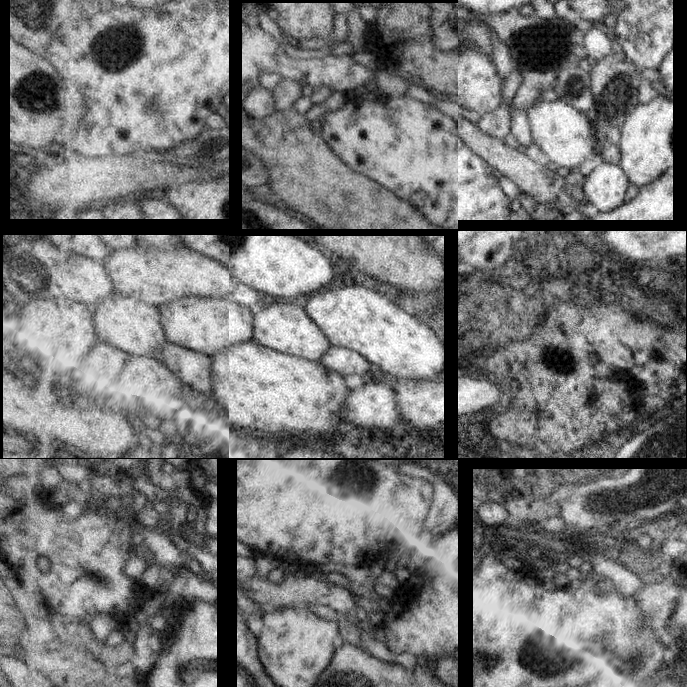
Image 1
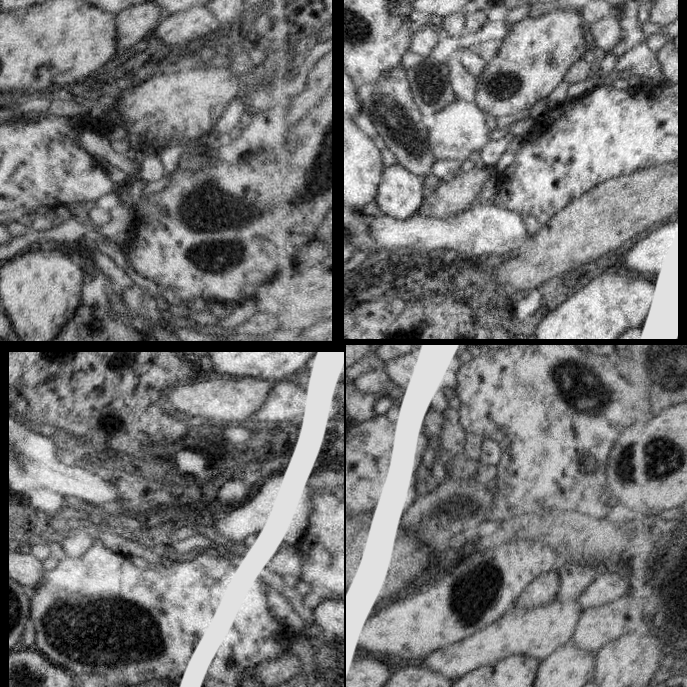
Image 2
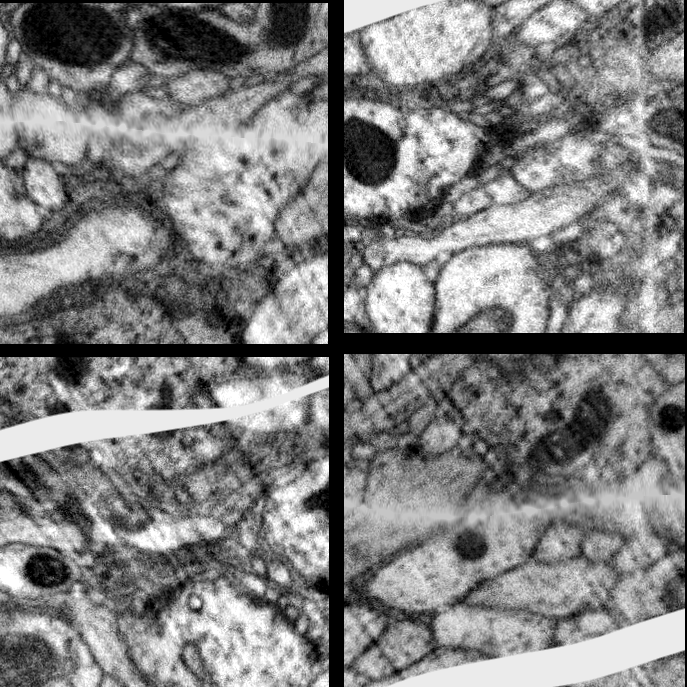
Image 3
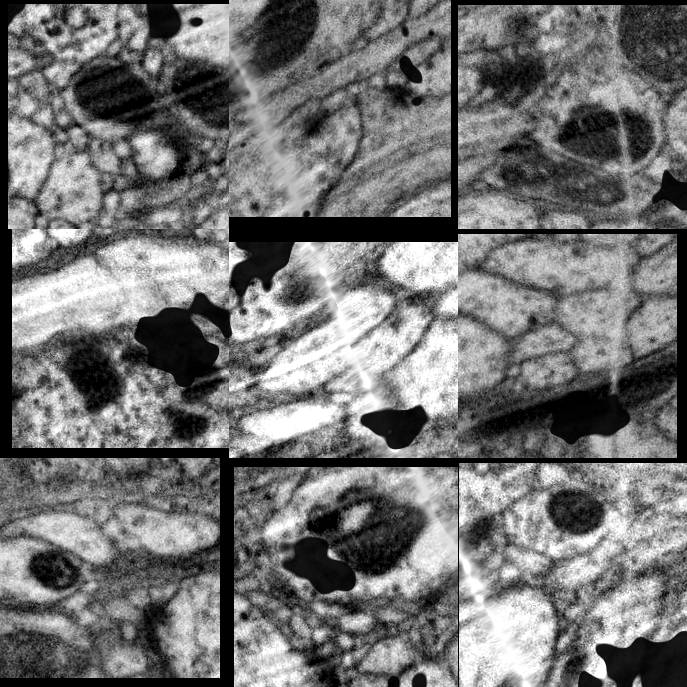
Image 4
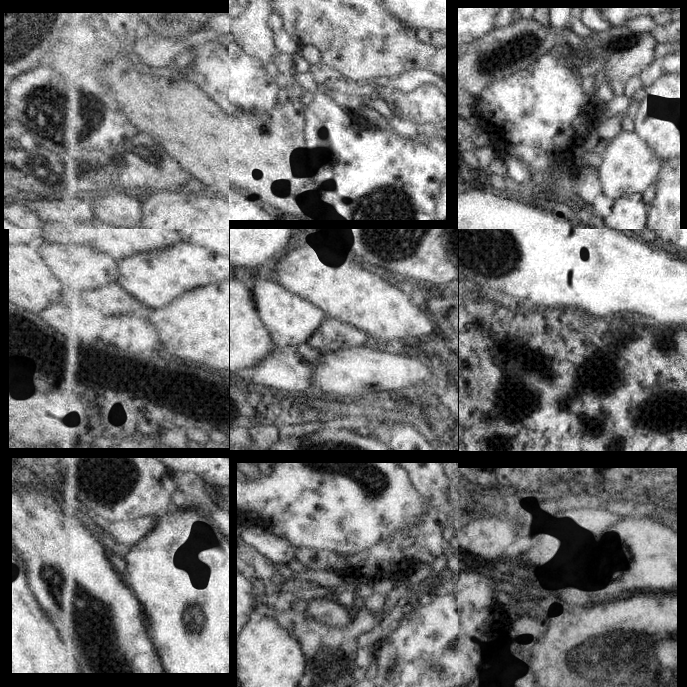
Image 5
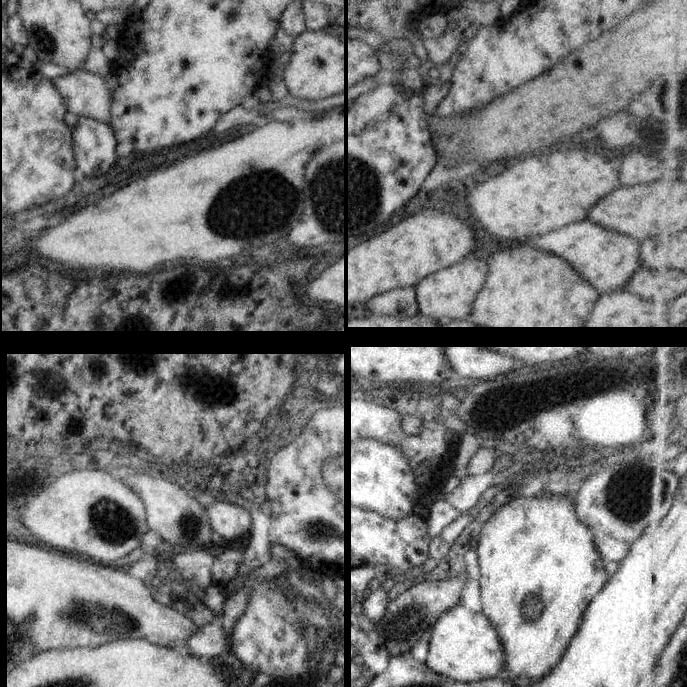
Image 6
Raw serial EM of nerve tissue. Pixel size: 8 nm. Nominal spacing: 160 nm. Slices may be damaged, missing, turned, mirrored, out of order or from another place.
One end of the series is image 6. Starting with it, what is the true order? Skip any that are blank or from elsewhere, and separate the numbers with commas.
6, 5, 4, 3, 1, 2

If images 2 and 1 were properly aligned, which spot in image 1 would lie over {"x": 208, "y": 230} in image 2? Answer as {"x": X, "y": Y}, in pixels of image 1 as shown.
{"x": 103, "y": 560}

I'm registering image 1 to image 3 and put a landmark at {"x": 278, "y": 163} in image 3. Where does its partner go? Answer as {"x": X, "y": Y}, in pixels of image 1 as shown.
{"x": 427, "y": 189}

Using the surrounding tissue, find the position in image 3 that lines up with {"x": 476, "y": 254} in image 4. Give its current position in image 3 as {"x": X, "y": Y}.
{"x": 493, "y": 578}

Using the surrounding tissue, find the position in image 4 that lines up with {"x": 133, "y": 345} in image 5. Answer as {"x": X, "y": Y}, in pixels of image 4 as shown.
{"x": 553, "y": 371}

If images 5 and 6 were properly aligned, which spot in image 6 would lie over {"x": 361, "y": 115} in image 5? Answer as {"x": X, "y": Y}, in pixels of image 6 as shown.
{"x": 366, "y": 85}

